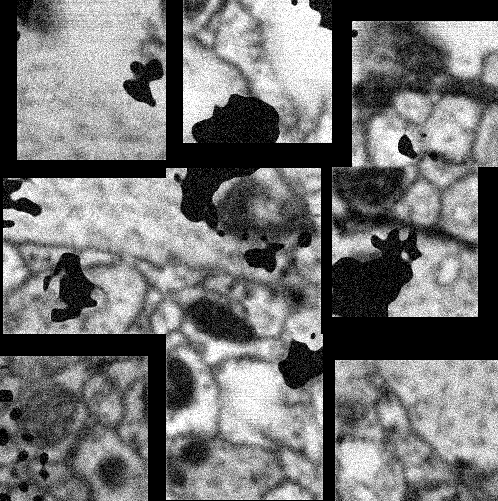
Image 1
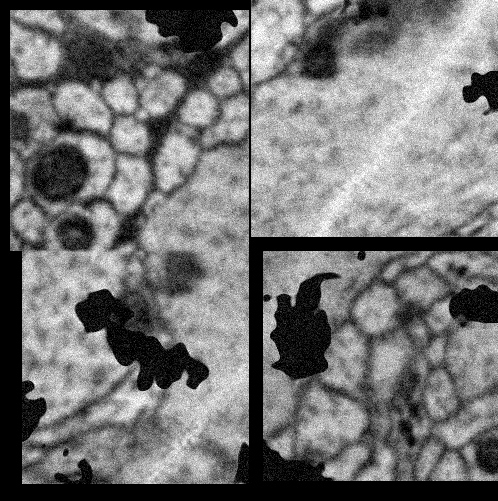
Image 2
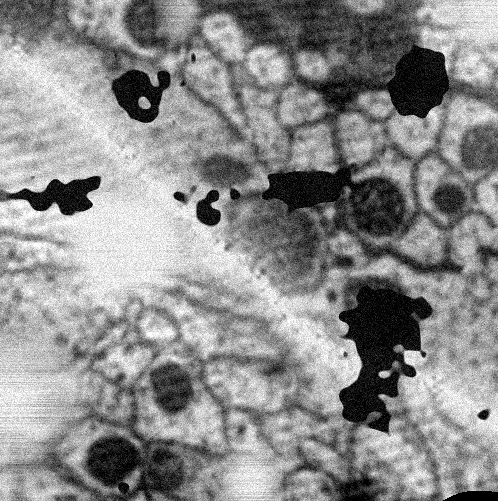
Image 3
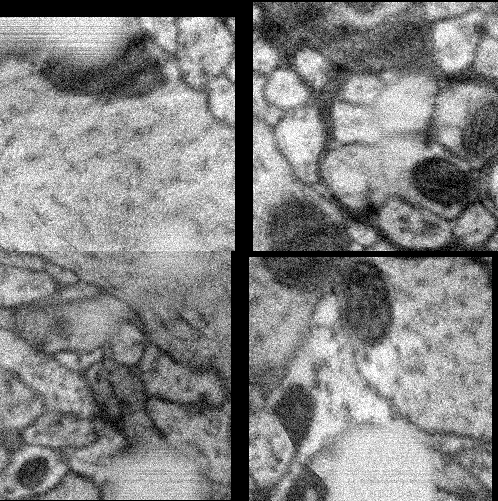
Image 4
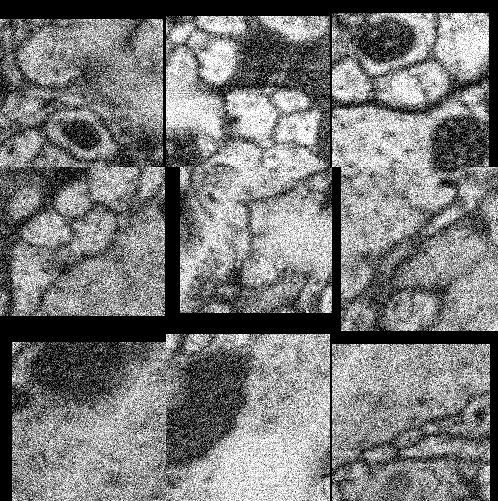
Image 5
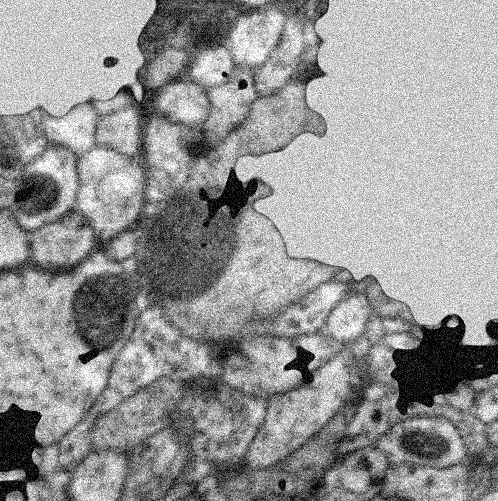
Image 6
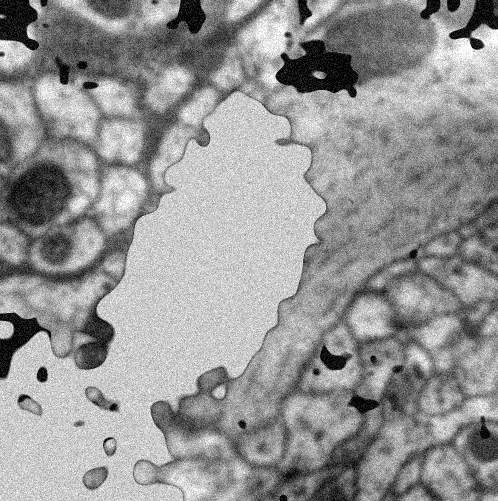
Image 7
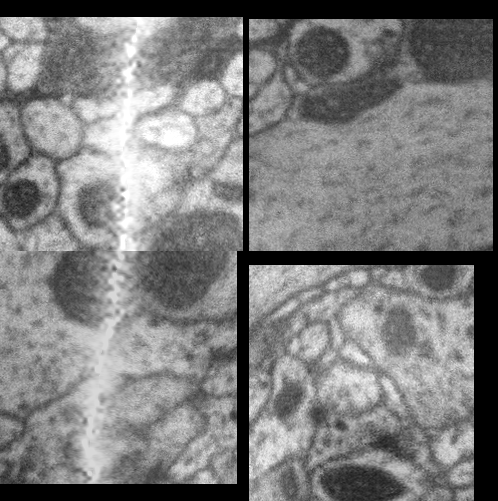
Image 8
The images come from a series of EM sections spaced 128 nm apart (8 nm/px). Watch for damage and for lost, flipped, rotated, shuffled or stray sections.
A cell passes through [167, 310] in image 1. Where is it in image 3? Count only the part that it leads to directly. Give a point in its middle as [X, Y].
[156, 327]

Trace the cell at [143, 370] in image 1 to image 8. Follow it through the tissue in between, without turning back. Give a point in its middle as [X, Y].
[348, 389]

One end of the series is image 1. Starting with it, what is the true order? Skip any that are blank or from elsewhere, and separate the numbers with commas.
1, 3, 8, 6, 5, 4, 7, 2

